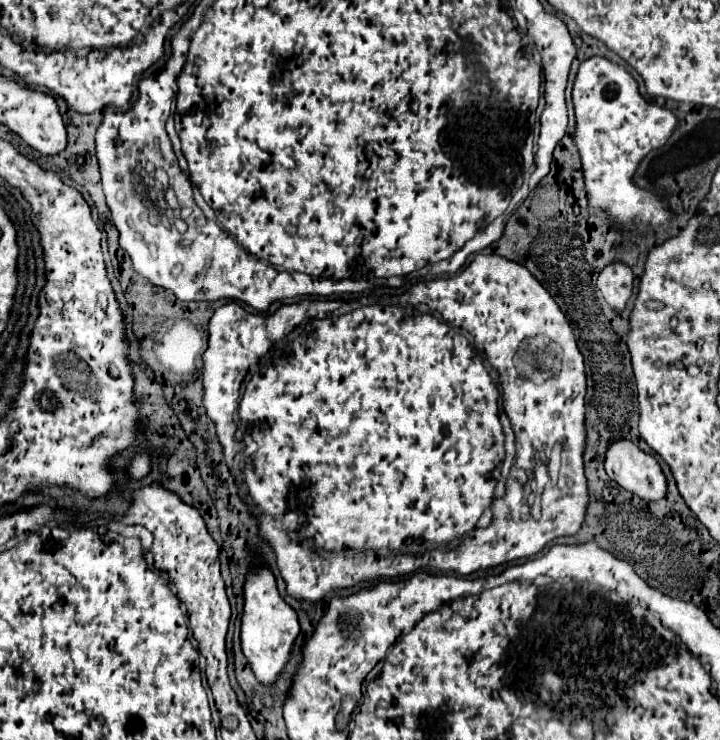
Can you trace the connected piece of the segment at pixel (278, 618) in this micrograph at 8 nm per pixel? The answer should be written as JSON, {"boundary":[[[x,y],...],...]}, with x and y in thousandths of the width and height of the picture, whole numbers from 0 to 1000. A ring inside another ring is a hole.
{"boundary":[[[356,768],[344,773],[339,789],[339,832],[336,832],[336,881],[344,889],[356,919],[367,927],[378,927],[389,919],[394,903],[403,895],[408,868],[417,857],[411,827],[389,808],[383,784],[375,770]]]}

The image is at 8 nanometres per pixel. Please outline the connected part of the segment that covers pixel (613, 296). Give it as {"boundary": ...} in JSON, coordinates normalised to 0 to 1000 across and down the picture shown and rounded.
{"boundary":[[[853,354],[833,368],[831,389],[853,422],[867,422],[878,400],[878,378],[878,365],[864,354]]]}

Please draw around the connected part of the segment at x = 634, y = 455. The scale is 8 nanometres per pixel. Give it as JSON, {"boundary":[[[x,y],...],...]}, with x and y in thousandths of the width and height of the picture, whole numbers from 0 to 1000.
{"boundary":[[[853,595],[847,597],[847,605],[842,611],[842,641],[858,651],[867,662],[883,668],[886,673],[897,676],[897,678],[908,678],[908,676],[919,676],[928,668],[928,654],[925,654],[925,643],[917,632],[917,627],[911,624],[908,616],[892,611],[883,600],[878,600],[875,595]]]}

